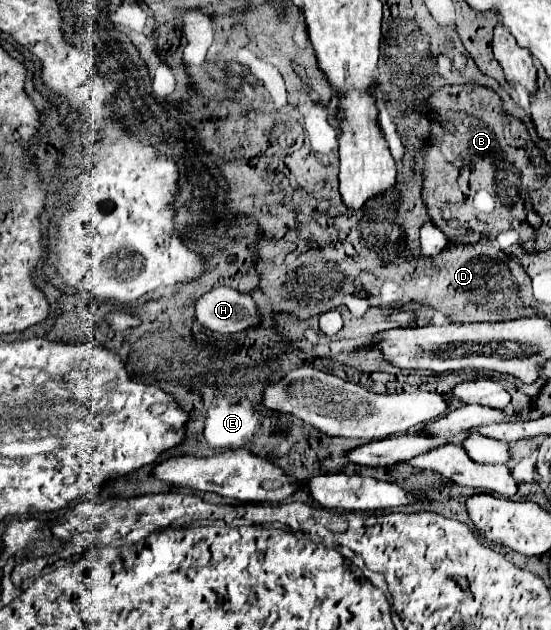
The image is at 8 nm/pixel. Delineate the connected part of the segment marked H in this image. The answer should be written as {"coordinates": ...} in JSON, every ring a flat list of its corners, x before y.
{"coordinates":[[215,287,213,291,205,293,199,301,197,301,197,307,195,307,195,317,197,321,215,331,215,333,241,333,241,331,247,331,247,329,255,329,261,325,261,313,257,309,257,303,251,299,251,295,243,295,231,287]]}

